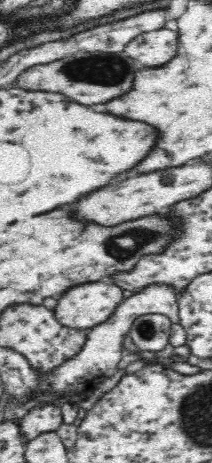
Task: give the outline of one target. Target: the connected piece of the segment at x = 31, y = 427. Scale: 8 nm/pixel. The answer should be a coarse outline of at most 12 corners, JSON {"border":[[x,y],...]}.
{"border":[[57,405],[35,407],[21,419],[29,441],[63,425]]}

